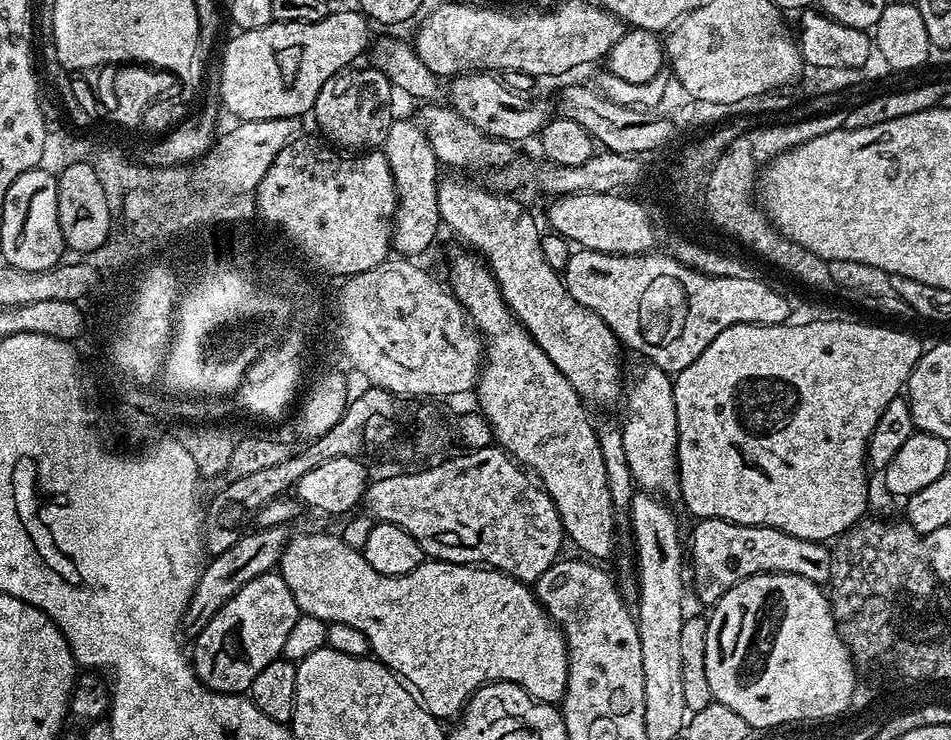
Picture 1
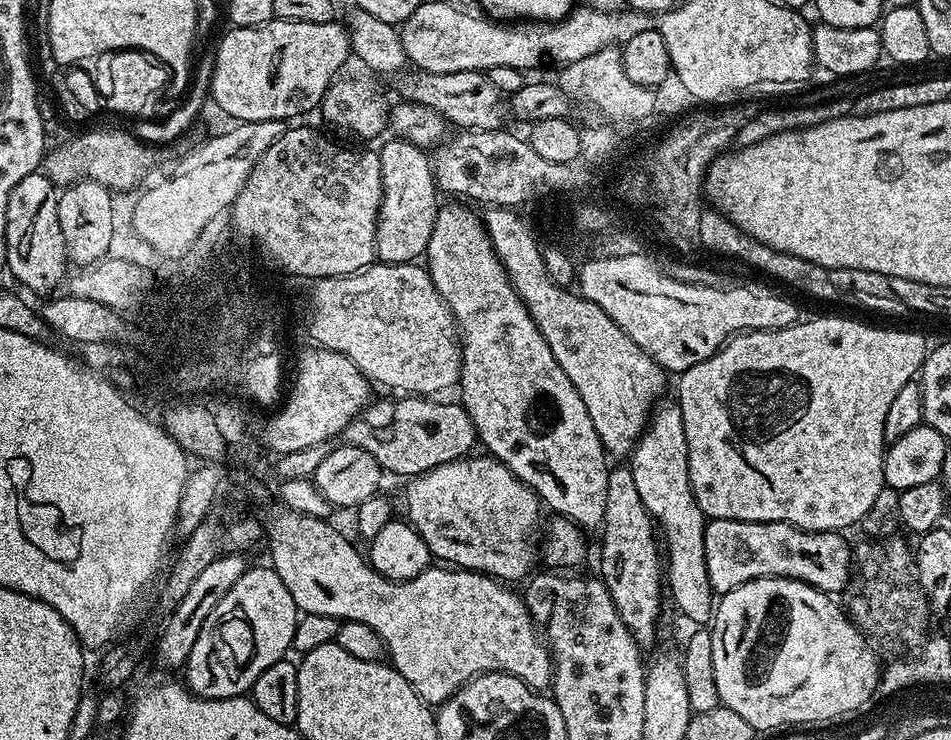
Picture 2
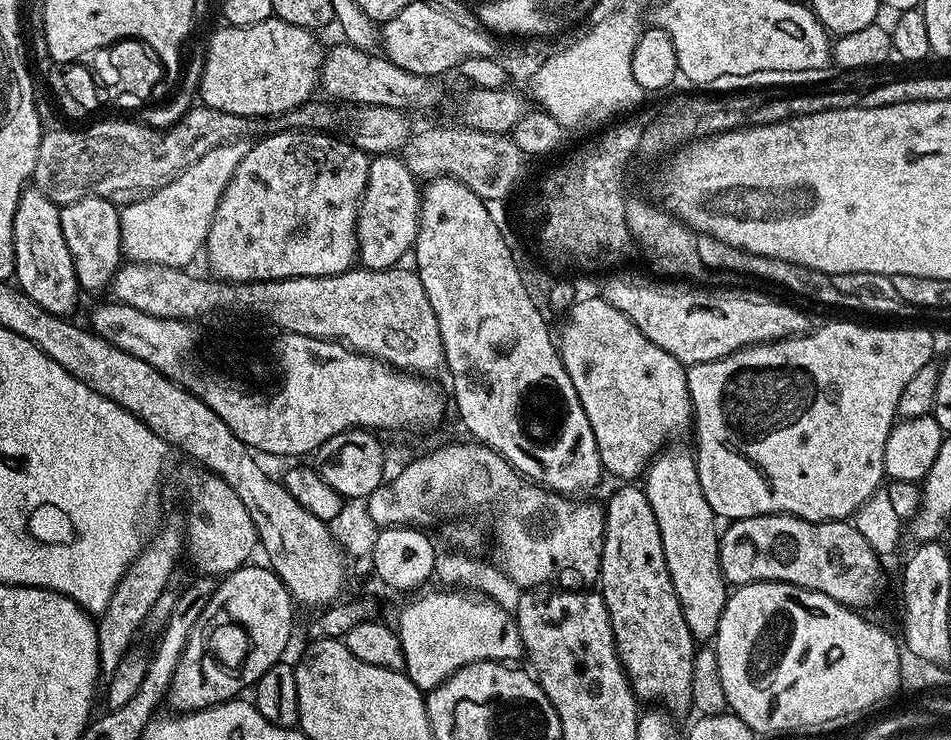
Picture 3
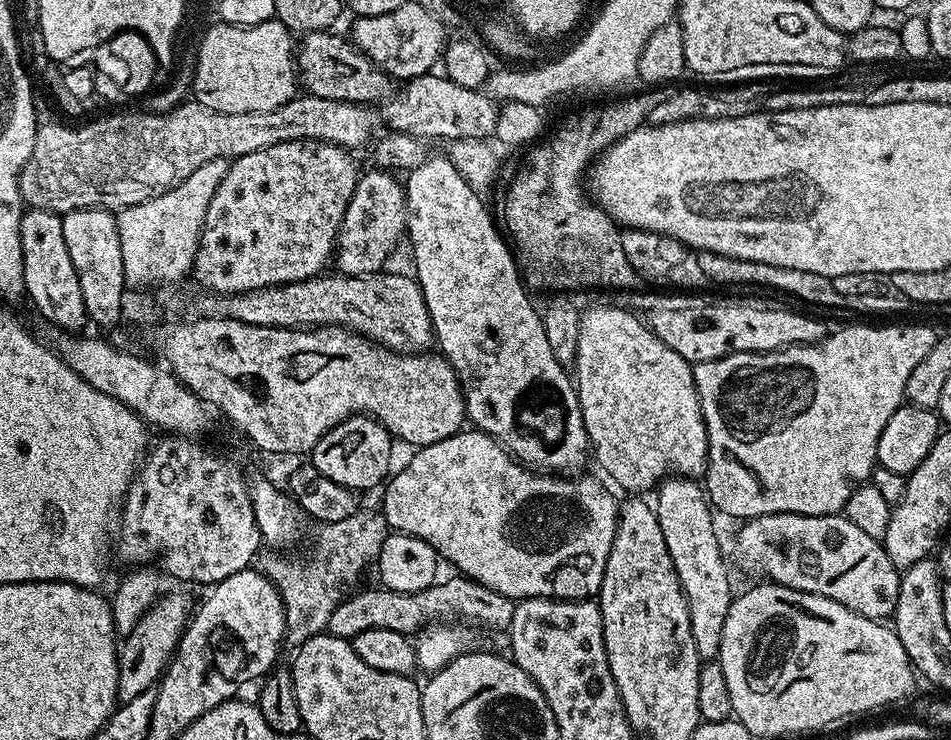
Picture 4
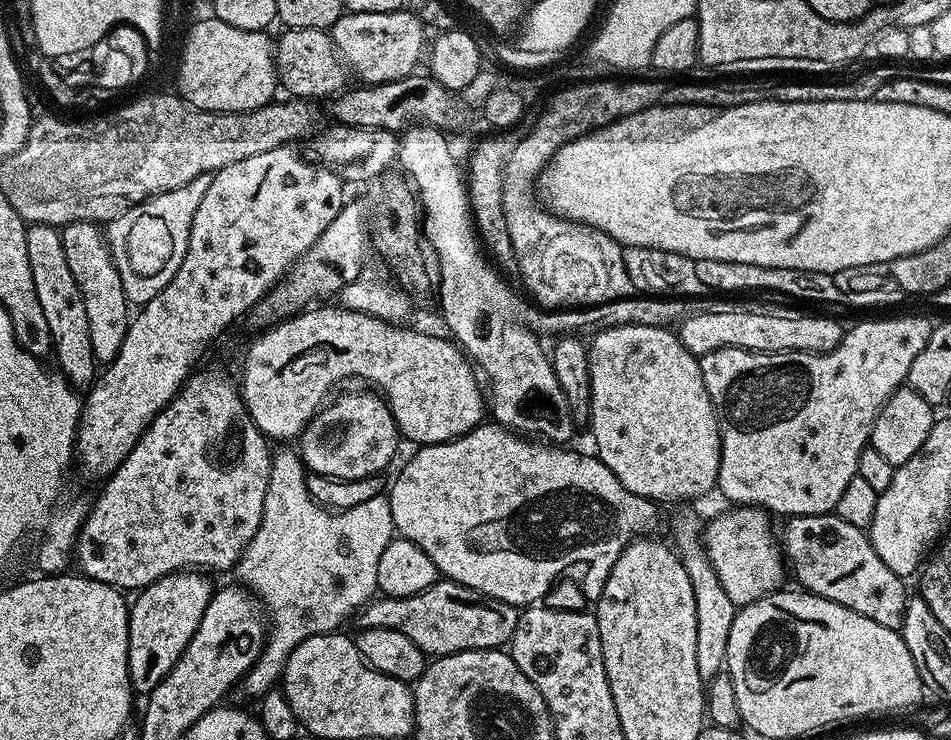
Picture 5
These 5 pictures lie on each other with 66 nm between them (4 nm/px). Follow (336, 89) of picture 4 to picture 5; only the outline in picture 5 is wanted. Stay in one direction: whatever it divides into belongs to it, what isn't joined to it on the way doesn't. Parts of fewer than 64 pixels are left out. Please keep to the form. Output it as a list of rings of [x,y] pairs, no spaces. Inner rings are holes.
[[[284,28],[274,44],[276,75],[281,89],[292,98],[331,98],[349,83],[349,69],[336,51],[331,35],[323,28]]]

